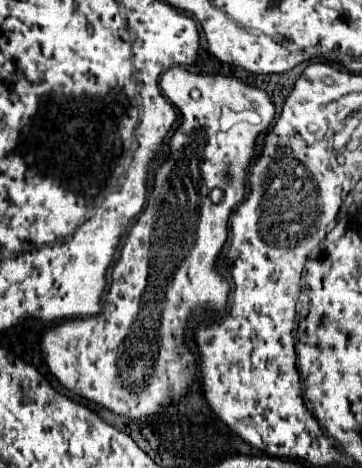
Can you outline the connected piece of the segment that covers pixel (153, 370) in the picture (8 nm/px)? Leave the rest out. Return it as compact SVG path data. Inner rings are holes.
M171 67L161 77L160 88L163 94L169 97L169 101L181 111L181 121L167 143L167 155L159 161L155 169L153 193L149 193L147 197L147 209L131 227L125 239L127 247L121 249L123 259L119 259L115 263L117 267L113 267L111 287L103 295L103 313L87 319L69 319L53 325L57 329L45 327L39 331L41 355L49 371L59 379L65 389L69 389L77 397L89 399L99 407L107 407L115 415L123 415L129 419L147 419L165 413L173 403L181 401L185 393L189 393L191 385L197 379L197 357L185 341L189 319L197 311L225 313L227 309L229 281L219 275L217 257L229 235L227 223L231 209L237 207L245 197L245 179L251 159L255 157L257 137L267 131L275 117L275 105L267 91L251 87L233 75L193 73L185 67ZM243 109L255 111L261 117L261 123L253 125L241 121L231 125L223 133L223 111L239 113ZM213 189L223 191L221 203L213 203L209 199L209 193ZM119 355L123 355L123 379L137 379L139 387L127 385L123 383L123 379L119 379Z

